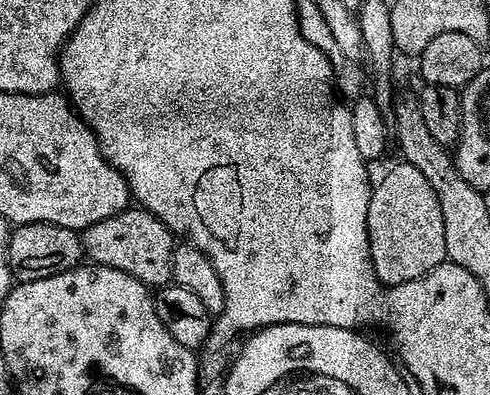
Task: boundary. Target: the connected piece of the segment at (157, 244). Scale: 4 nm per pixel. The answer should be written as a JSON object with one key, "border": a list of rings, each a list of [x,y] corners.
{"border":[[[130,205],[124,211],[115,213],[111,217],[103,217],[103,221],[95,221],[95,225],[80,232],[80,237],[81,250],[84,258],[90,264],[119,269],[119,273],[127,273],[131,277],[135,277],[150,289],[166,286],[173,278],[175,236],[167,229],[167,225],[163,225],[163,221],[159,221],[159,217],[145,211],[140,205]]]}

